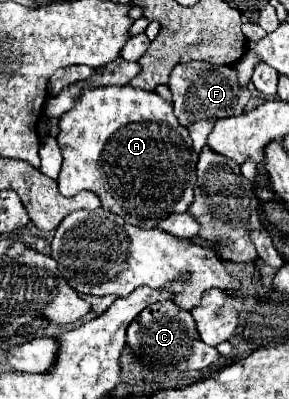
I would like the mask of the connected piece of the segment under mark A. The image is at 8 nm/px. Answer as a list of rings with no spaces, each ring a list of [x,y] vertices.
[[[102,86],[102,88],[88,88],[86,92],[82,92],[74,104],[74,108],[66,114],[62,114],[60,122],[58,122],[58,146],[60,146],[60,152],[62,152],[62,170],[60,170],[60,176],[58,176],[58,190],[62,196],[74,196],[82,190],[90,190],[94,192],[100,202],[102,202],[102,208],[122,216],[128,224],[132,226],[138,226],[138,228],[156,228],[156,224],[160,220],[164,220],[166,216],[174,214],[174,212],[188,212],[192,200],[194,200],[194,172],[196,172],[196,162],[198,162],[198,154],[192,150],[192,140],[186,132],[184,126],[178,124],[176,116],[174,116],[174,108],[170,102],[162,100],[156,92],[148,92],[148,90],[142,90],[142,88],[134,88],[134,86]]]

